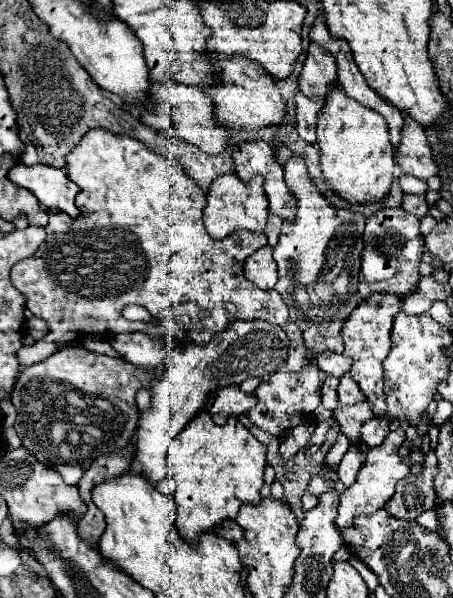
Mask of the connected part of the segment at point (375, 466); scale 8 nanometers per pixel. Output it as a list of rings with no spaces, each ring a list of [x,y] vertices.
[[[395,429],[395,431],[389,431],[389,435],[385,437],[385,441],[379,447],[369,449],[369,453],[365,457],[365,463],[363,463],[363,469],[357,475],[357,481],[353,483],[353,487],[345,489],[341,493],[341,497],[339,497],[337,525],[341,529],[351,525],[353,517],[357,517],[357,515],[371,515],[377,509],[381,509],[391,499],[391,495],[395,493],[397,481],[411,473],[411,467],[399,455],[399,449],[401,449],[403,441],[405,441],[405,431],[403,429]]]

